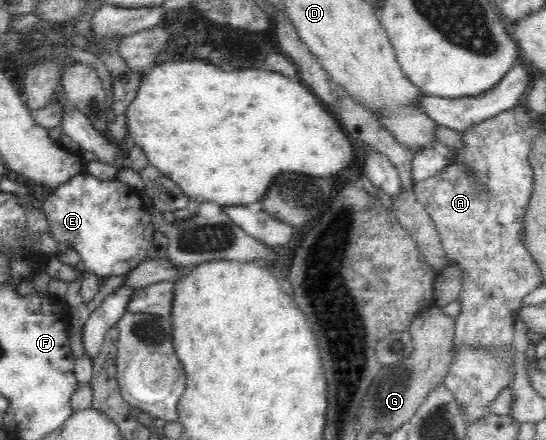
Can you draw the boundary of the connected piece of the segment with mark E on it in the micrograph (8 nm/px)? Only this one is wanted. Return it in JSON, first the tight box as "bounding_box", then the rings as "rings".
{"bounding_box":[40,171,157,278],"rings":[[[86,171],[73,176],[67,183],[61,184],[57,189],[53,190],[53,192],[51,192],[51,194],[45,198],[42,205],[43,206],[40,210],[44,213],[44,216],[48,221],[50,229],[49,234],[51,237],[57,241],[57,244],[64,245],[68,242],[69,246],[71,246],[73,250],[76,250],[79,256],[81,256],[81,262],[85,264],[87,272],[95,273],[95,275],[100,278],[107,278],[109,276],[121,276],[125,275],[127,272],[129,272],[129,270],[133,270],[137,264],[147,258],[147,249],[151,244],[153,235],[155,232],[157,232],[155,227],[153,227],[153,222],[151,221],[151,213],[149,213],[150,204],[148,203],[148,200],[141,194],[141,192],[138,192],[138,190],[129,187],[123,182],[119,182],[117,179],[100,180],[99,178],[92,176]]]}

